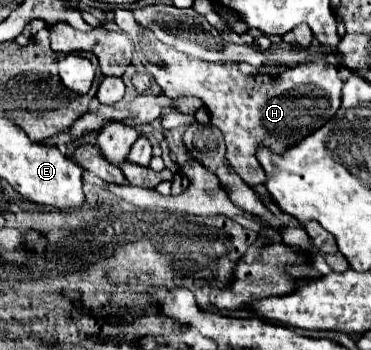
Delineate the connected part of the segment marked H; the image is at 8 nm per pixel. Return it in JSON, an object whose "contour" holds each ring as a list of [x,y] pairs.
{"contour":[[[156,41],[154,53],[158,53],[158,59],[148,61],[144,67],[152,73],[152,77],[168,97],[174,99],[180,95],[192,95],[204,101],[210,111],[210,123],[216,125],[226,139],[228,163],[248,185],[258,185],[266,179],[264,169],[260,167],[254,155],[260,143],[280,153],[304,139],[304,135],[310,135],[320,129],[326,121],[334,117],[340,107],[340,93],[344,83],[338,77],[338,69],[324,59],[308,61],[306,87],[304,81],[294,81],[290,77],[292,73],[244,75],[240,73],[238,63],[210,63],[192,59],[160,41]]]}

